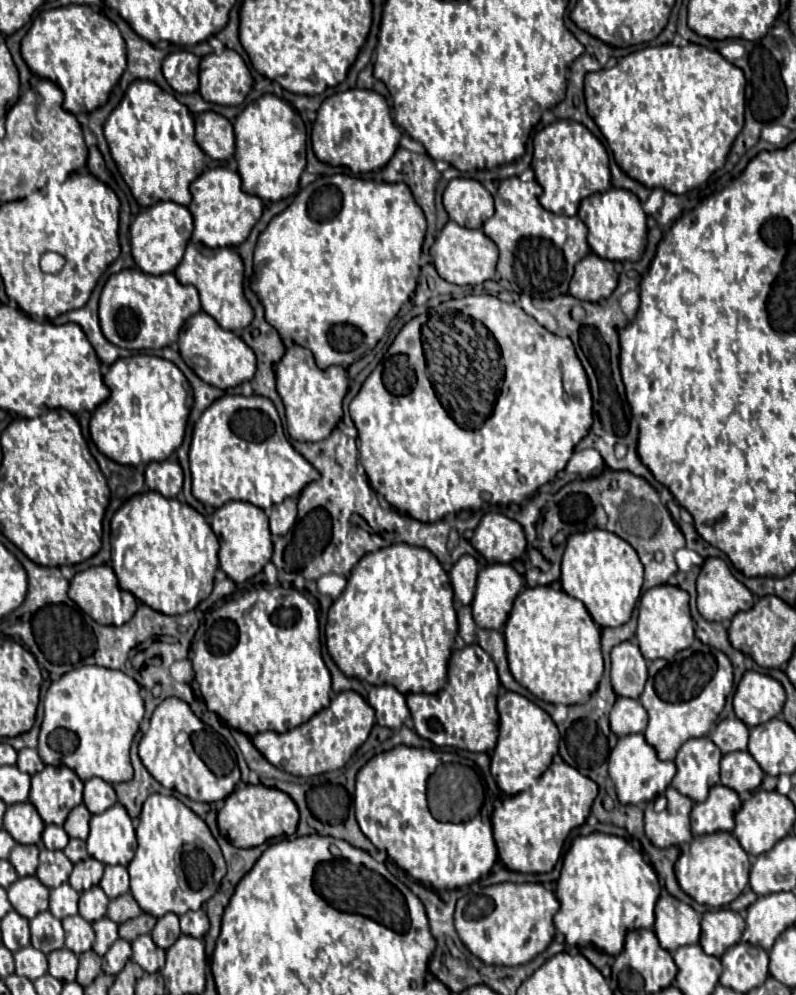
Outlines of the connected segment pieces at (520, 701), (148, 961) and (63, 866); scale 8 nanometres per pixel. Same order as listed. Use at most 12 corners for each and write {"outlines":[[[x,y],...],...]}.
{"outlines":[[[514,691],[498,697],[492,777],[516,795],[558,751],[558,727]],[[150,935],[132,941],[132,959],[146,973],[165,965],[165,950]],[[40,847],[36,877],[48,889],[68,881],[72,861]]]}

